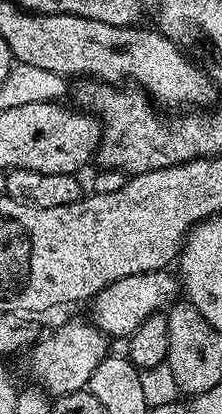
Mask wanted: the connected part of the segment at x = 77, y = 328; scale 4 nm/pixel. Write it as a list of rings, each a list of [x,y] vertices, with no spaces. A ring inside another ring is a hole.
[[[71,318],[68,322],[61,323],[52,334],[44,333],[39,341],[30,347],[27,370],[48,395],[72,394],[87,389],[89,376],[93,376],[97,364],[109,357],[107,335],[102,334],[94,322],[83,318]]]

